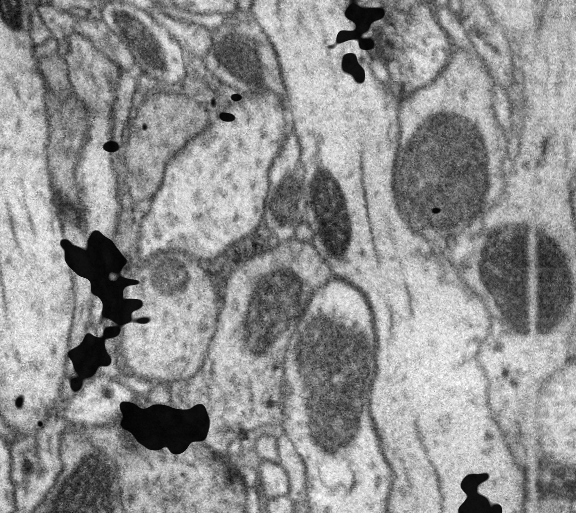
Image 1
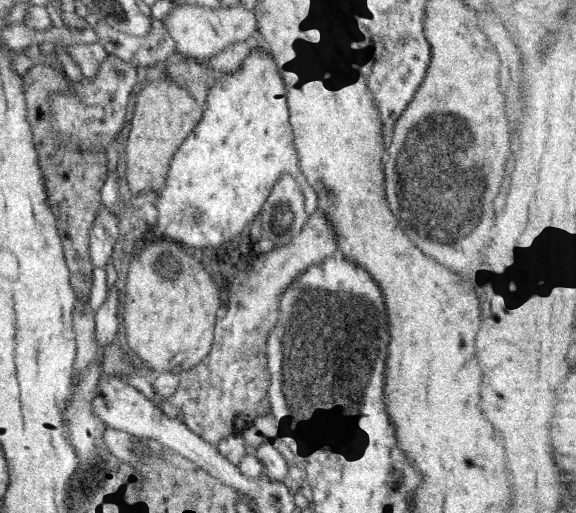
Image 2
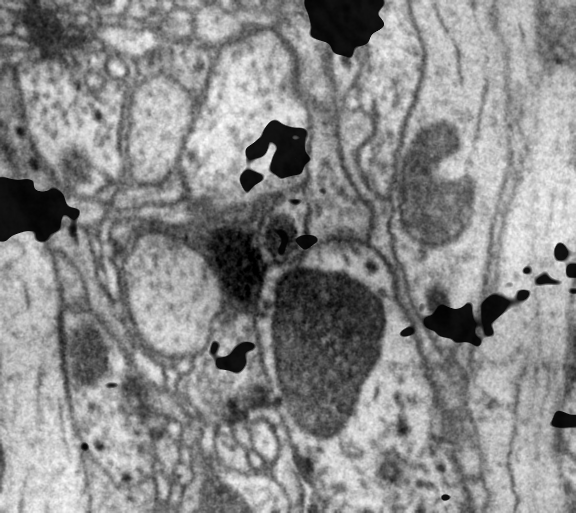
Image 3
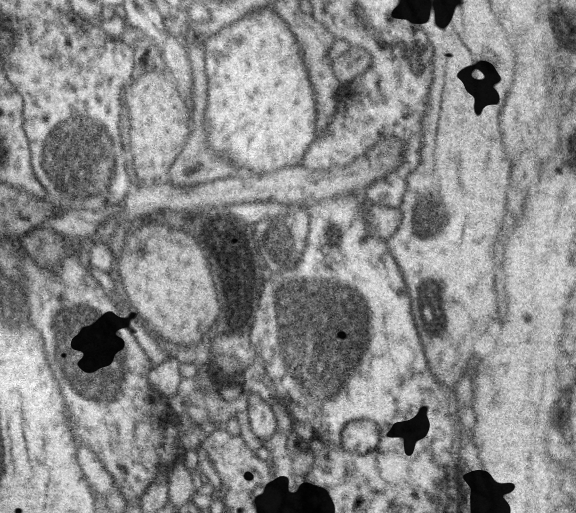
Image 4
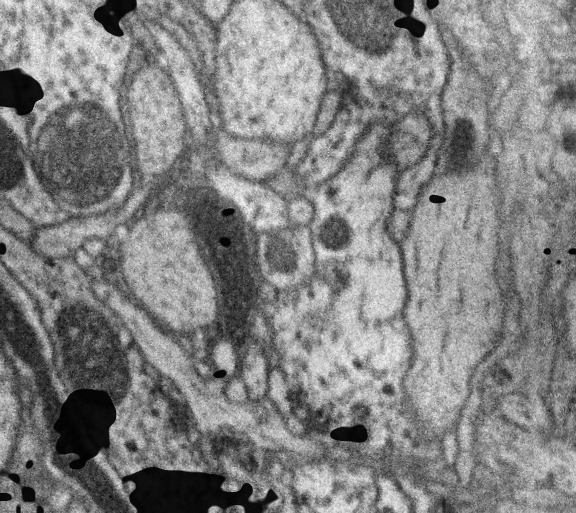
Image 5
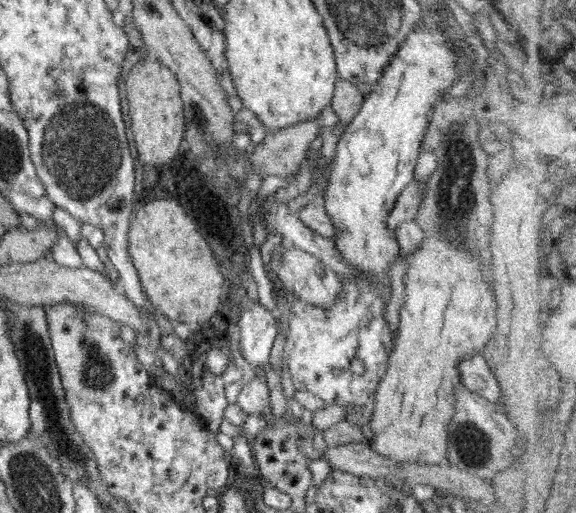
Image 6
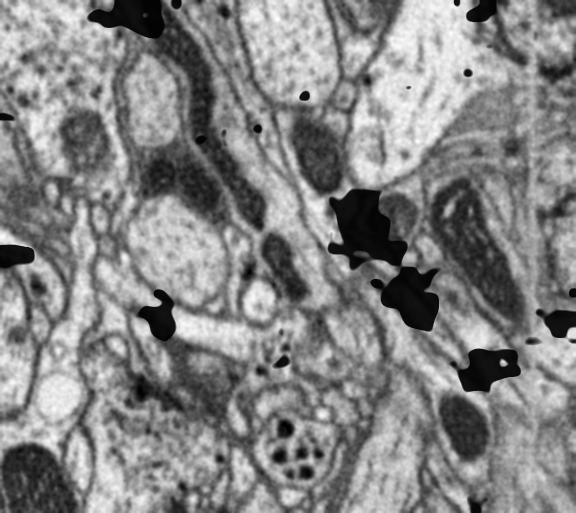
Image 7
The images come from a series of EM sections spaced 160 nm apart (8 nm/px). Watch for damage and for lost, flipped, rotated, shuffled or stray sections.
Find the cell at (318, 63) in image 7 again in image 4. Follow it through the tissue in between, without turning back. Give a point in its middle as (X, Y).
(260, 114)

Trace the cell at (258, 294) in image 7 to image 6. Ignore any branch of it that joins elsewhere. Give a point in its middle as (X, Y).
(256, 326)

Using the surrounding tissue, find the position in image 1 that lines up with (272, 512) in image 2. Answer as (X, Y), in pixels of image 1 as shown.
(272, 512)

